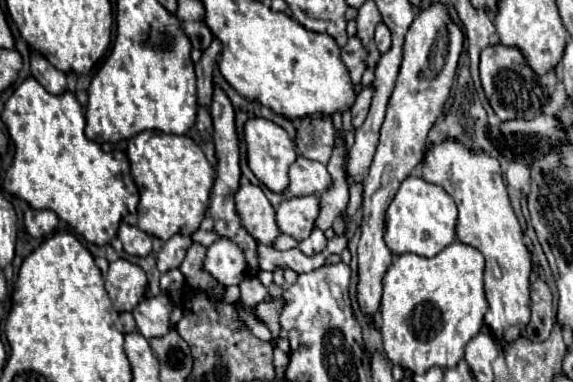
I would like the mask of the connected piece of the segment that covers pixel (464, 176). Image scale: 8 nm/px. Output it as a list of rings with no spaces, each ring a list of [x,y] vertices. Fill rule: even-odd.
[[[443,140],[427,152],[423,160],[423,178],[431,184],[441,186],[455,200],[459,208],[457,240],[477,248],[485,256],[485,294],[489,302],[485,324],[501,346],[513,344],[531,318],[531,256],[523,244],[519,220],[509,204],[499,162],[487,154],[477,154],[463,148],[457,140]]]

